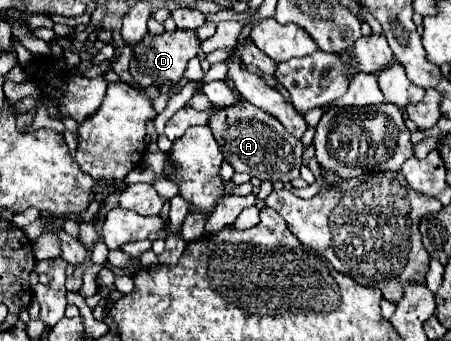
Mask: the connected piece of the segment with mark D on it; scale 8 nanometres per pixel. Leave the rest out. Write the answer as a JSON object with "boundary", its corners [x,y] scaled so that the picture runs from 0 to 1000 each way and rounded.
{"boundary":[[[388,88],[388,94],[361,94],[353,106],[326,100],[322,123],[308,129],[295,152],[286,211],[299,229],[299,240],[308,240],[317,258],[392,246],[406,229],[415,182],[428,164],[437,164],[441,147],[446,147],[446,117],[432,88]]]}

